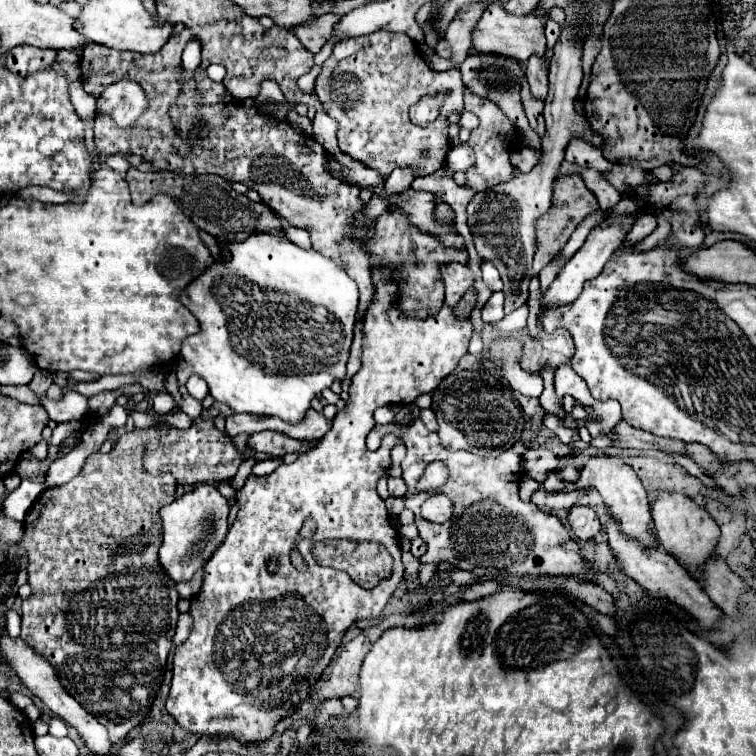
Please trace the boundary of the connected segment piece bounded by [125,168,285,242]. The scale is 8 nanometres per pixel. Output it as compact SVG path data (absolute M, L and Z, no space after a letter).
M135 168L127 170L125 180L129 180L133 204L141 206L151 196L163 192L175 200L175 204L181 208L181 212L197 228L209 232L217 240L243 242L257 232L265 232L265 234L273 234L273 236L285 236L279 220L275 218L275 214L267 206L257 204L257 202L249 200L247 196L235 192L233 186L225 180L219 180L213 176L211 178L209 176L187 176L187 174L179 174L179 172L139 172Z

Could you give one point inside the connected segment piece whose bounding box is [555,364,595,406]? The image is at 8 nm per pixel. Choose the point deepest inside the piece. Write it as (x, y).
(566, 381)

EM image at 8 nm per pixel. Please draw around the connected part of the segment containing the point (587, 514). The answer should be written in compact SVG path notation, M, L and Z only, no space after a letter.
M571 508L567 522L569 522L569 528L573 530L573 534L583 542L595 538L595 534L601 528L599 518L597 518L595 510L591 510L591 508Z

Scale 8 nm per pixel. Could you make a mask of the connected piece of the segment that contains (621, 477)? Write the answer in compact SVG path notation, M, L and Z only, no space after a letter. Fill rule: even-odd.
M595 456L595 458L589 458L587 466L581 470L581 475L576 483L563 482L553 472L548 476L543 485L547 491L558 492L568 492L586 486L593 486L603 496L603 504L607 506L609 514L619 522L623 534L633 536L637 542L641 542L649 550L657 550L659 548L657 540L653 540L655 528L653 528L651 508L649 508L643 484L641 484L637 472L633 468L629 468L627 464L623 464L621 458L617 458L617 456Z

